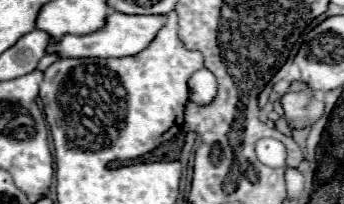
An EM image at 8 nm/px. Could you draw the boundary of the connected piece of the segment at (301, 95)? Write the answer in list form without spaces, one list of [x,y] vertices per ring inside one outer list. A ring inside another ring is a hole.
[[[307,89],[285,93],[281,99],[281,105],[285,107],[285,117],[291,123],[291,127],[301,127],[301,125],[307,125],[309,121],[315,121],[323,111],[323,103],[309,97]],[[307,103],[309,103],[309,109],[307,109]]]

